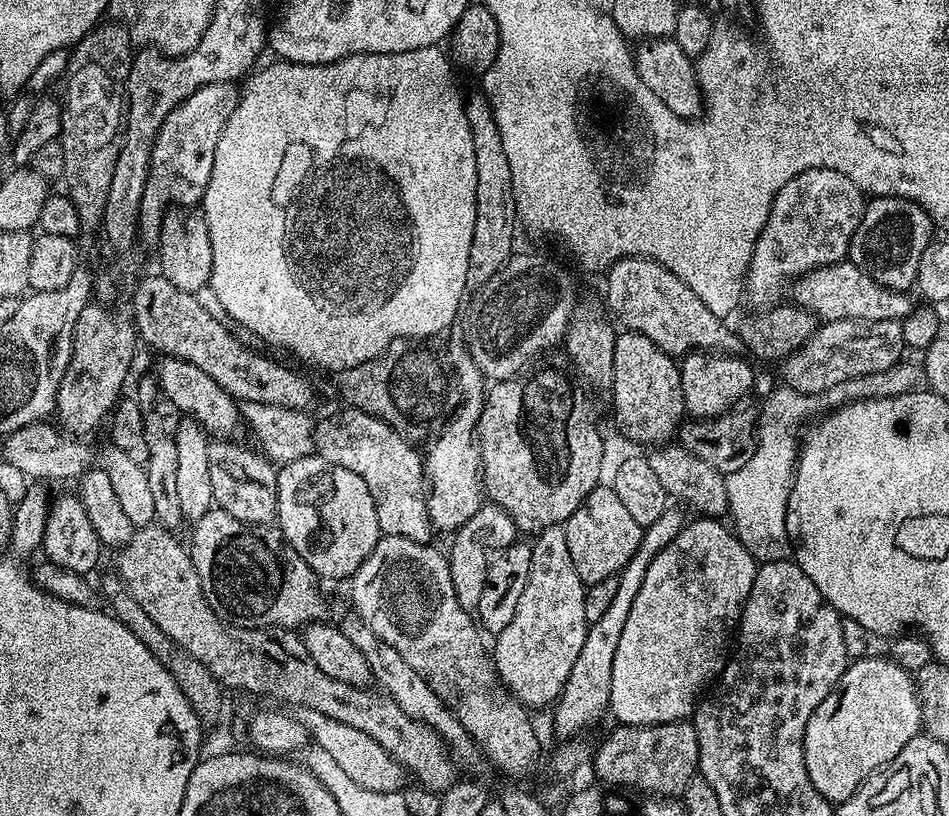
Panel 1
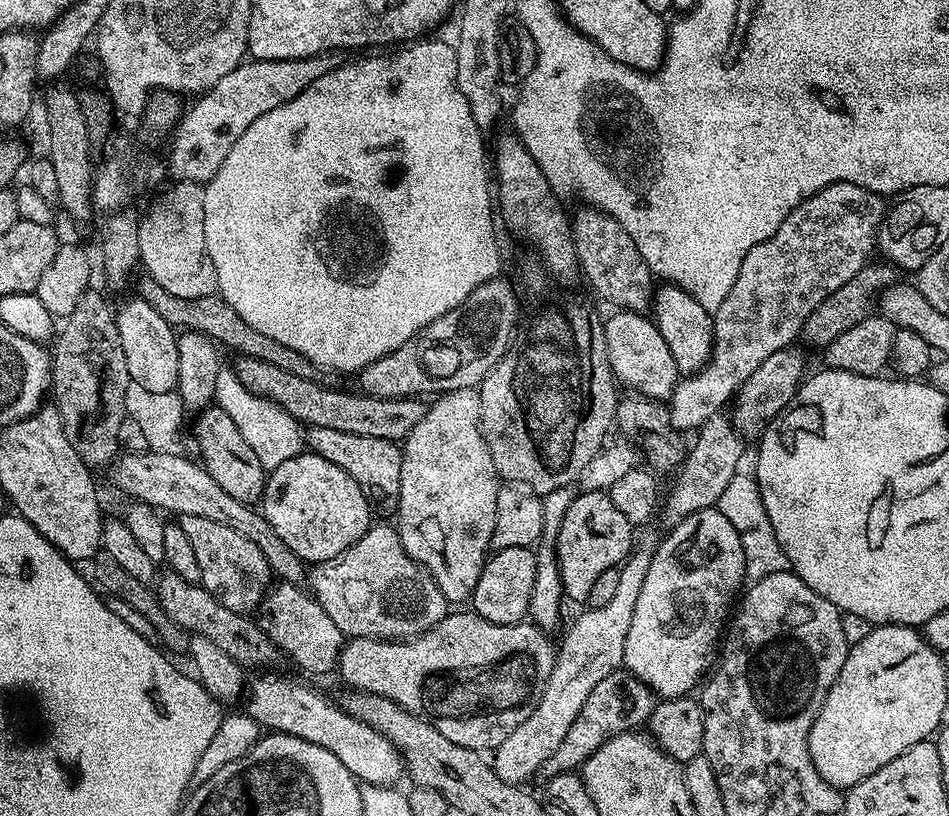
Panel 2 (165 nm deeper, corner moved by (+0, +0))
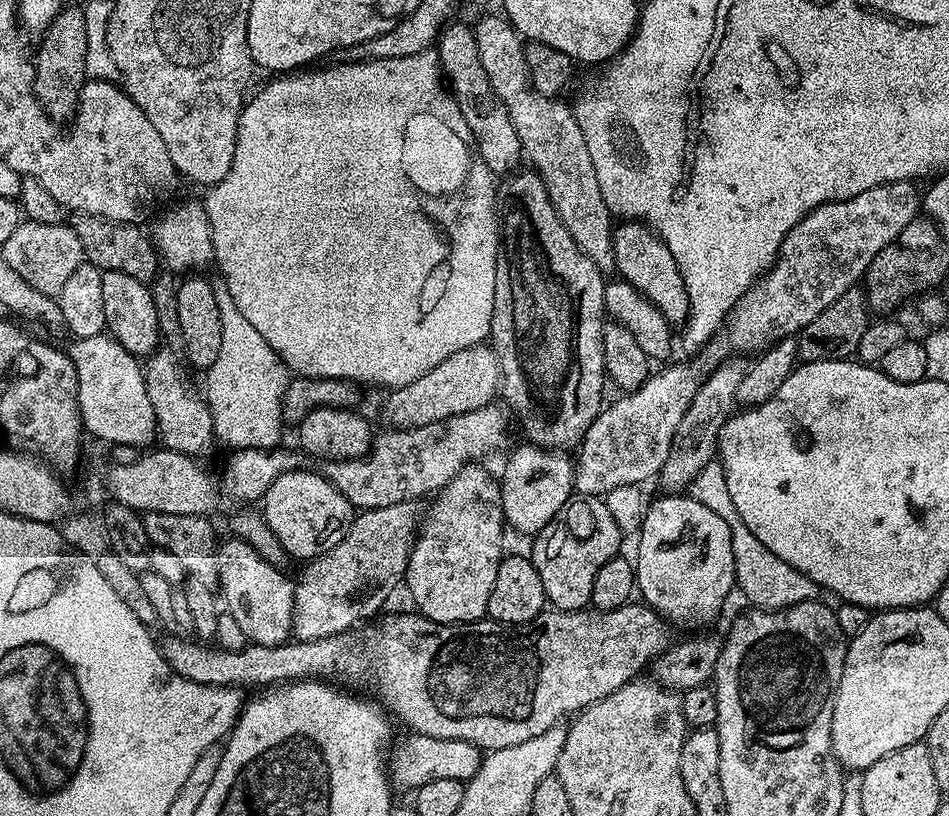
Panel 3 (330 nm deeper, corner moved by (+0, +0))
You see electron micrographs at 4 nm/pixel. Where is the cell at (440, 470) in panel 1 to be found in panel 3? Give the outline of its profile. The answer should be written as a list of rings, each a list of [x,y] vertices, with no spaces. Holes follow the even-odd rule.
[[[479,463],[466,464],[439,492],[435,493],[436,505],[432,517],[419,529],[416,545],[412,547],[408,569],[404,575],[406,589],[417,604],[419,615],[439,624],[472,624],[488,616],[490,590],[494,590],[494,578],[498,578],[498,566],[505,555],[504,511],[500,497],[500,482]]]

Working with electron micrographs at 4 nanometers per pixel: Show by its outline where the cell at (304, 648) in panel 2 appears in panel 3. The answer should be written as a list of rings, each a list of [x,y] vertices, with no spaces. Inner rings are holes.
[[[239,538],[231,539],[225,544],[223,541],[216,550],[218,592],[227,615],[228,612],[232,615],[232,620],[240,627],[245,641],[271,648],[275,644],[289,643],[296,593],[293,581],[288,581],[276,569],[277,565],[258,554],[254,546]]]

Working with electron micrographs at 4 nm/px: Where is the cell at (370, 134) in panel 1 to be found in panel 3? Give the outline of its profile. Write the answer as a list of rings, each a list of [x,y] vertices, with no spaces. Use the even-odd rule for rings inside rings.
[[[423,52],[422,54],[414,54],[411,60],[340,62],[337,63],[337,68],[332,68],[329,72],[308,72],[312,70],[306,70],[297,74],[284,74],[279,78],[272,78],[272,81],[253,100],[251,97],[243,110],[240,111],[236,149],[230,170],[226,174],[226,178],[222,178],[222,182],[211,185],[207,189],[208,197],[202,200],[205,214],[208,216],[209,230],[212,231],[213,250],[215,252],[214,264],[220,267],[217,269],[230,290],[230,298],[234,298],[238,310],[242,310],[242,314],[250,321],[250,326],[254,326],[254,330],[258,330],[258,334],[262,334],[262,338],[266,338],[266,342],[270,342],[270,346],[279,354],[281,362],[296,376],[353,380],[361,386],[385,384],[385,389],[391,390],[401,388],[418,378],[422,378],[424,372],[434,370],[434,366],[446,362],[446,358],[450,358],[450,354],[458,354],[458,350],[466,350],[475,344],[483,344],[489,339],[492,331],[492,315],[494,314],[496,272],[488,272],[488,248],[502,248],[502,233],[488,232],[488,207],[494,203],[494,176],[483,167],[475,166],[476,168],[472,168],[474,152],[470,147],[468,127],[459,116],[460,111],[451,91],[446,87],[445,77],[440,74],[425,76],[429,58],[429,53]]]

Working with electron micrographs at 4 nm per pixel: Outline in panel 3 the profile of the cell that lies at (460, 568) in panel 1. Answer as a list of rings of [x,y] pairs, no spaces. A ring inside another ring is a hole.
[[[521,443],[521,448],[516,448],[508,456],[504,464],[504,476],[499,477],[500,497],[502,498],[502,510],[504,522],[509,529],[516,532],[525,532],[528,538],[535,537],[549,522],[562,510],[567,500],[571,500],[576,487],[576,470],[571,459],[567,460],[565,453],[560,450],[539,448],[537,444]]]

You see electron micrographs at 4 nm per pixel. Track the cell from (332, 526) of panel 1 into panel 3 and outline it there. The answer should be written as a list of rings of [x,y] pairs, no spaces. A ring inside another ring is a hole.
[[[301,470],[282,474],[272,483],[270,490],[266,490],[262,507],[264,507],[262,509],[264,520],[276,536],[281,549],[287,555],[289,552],[290,555],[297,556],[300,562],[311,562],[316,557],[334,550],[334,546],[338,546],[338,542],[342,542],[342,538],[346,538],[354,519],[352,503],[319,471],[307,472],[307,470]]]

